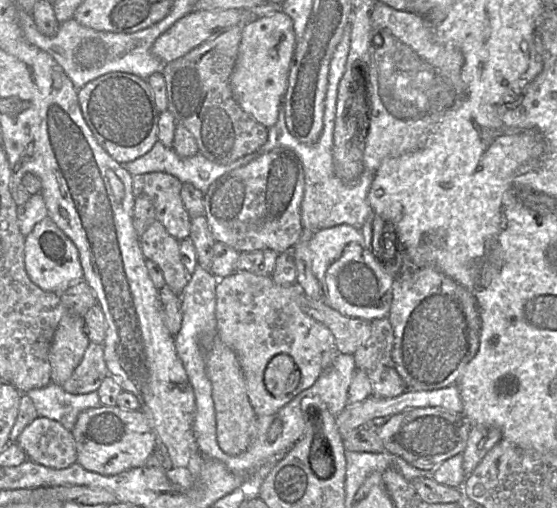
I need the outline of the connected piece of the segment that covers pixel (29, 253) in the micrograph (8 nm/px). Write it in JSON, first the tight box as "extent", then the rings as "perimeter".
{"extent":[24,216,84,293],"perimeter":[[[49,216],[38,222],[32,232],[25,236],[24,259],[29,278],[45,291],[61,293],[72,284],[84,280],[76,245]]]}

